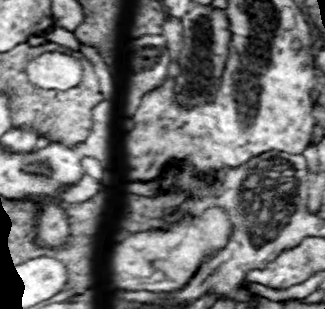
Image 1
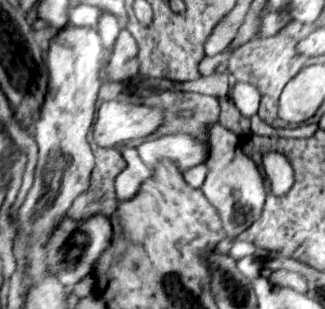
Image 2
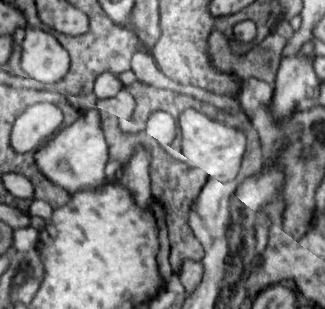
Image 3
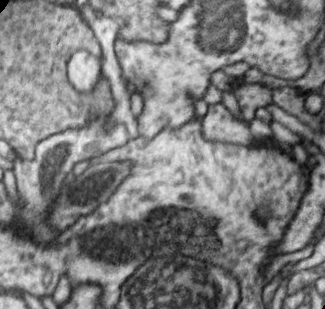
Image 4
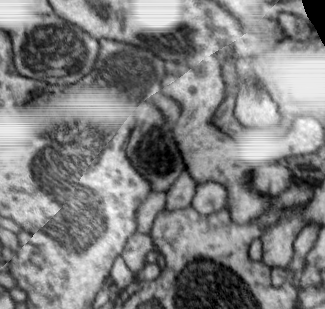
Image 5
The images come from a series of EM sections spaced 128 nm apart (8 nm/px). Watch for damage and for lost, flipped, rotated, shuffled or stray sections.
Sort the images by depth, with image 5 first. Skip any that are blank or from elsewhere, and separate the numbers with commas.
5, 4, 1, 2, 3

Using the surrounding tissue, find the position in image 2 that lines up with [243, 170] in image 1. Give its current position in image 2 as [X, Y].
[90, 220]

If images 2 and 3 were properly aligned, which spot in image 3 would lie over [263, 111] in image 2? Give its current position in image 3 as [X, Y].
[90, 87]

